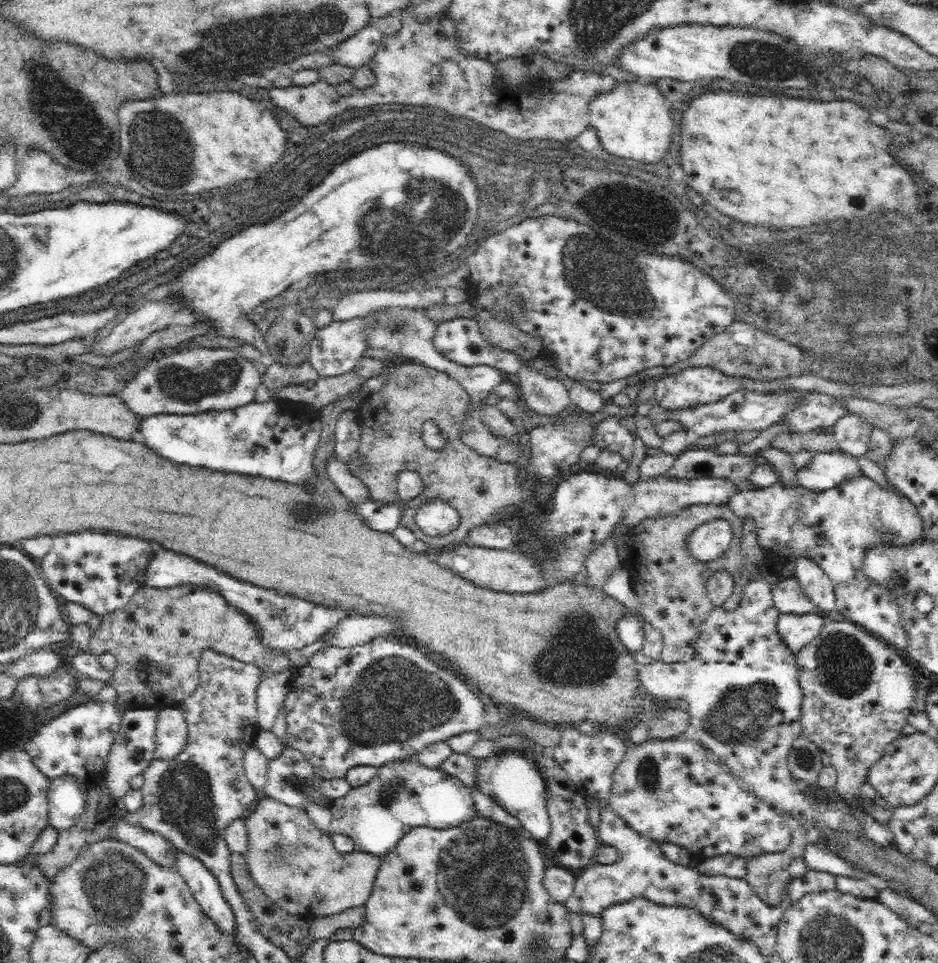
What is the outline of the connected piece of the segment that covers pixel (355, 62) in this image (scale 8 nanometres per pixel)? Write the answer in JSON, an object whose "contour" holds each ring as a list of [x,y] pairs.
{"contour":[[[368,24],[354,36],[347,38],[346,42],[333,49],[336,51],[336,62],[354,69],[369,66],[383,40],[379,29]]]}

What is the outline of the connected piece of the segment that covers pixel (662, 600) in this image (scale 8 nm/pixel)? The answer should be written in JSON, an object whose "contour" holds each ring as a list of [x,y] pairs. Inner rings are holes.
{"contour":[[[700,503],[683,510],[675,517],[646,519],[626,537],[626,569],[631,573],[636,593],[640,597],[644,619],[659,628],[662,633],[662,662],[672,664],[693,658],[700,624],[716,608],[708,598],[708,580],[712,576],[728,572],[734,579],[732,596],[721,607],[726,611],[732,611],[740,604],[744,586],[750,580],[741,572],[741,560],[738,555],[738,540],[742,528],[743,522],[732,516],[726,504]],[[716,519],[728,521],[732,529],[730,546],[719,559],[712,561],[712,564],[697,564],[684,553],[684,538],[698,526]]]}

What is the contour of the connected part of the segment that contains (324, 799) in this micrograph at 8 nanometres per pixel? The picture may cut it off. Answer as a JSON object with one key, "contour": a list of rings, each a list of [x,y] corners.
{"contour":[[[286,746],[282,755],[278,755],[269,764],[268,780],[264,795],[275,798],[288,806],[307,810],[311,804],[330,808],[332,799],[324,794],[325,779],[322,778],[306,755],[300,750]]]}

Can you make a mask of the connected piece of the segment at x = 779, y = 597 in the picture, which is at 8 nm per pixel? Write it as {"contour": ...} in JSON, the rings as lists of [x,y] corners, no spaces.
{"contour":[[[793,576],[773,585],[773,604],[779,614],[804,615],[813,613],[816,609],[804,597]]]}

